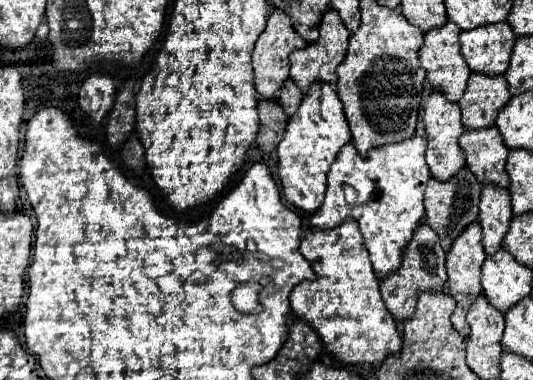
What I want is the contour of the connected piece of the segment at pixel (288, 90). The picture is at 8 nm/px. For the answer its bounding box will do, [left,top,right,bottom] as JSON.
[278,78,302,116]

